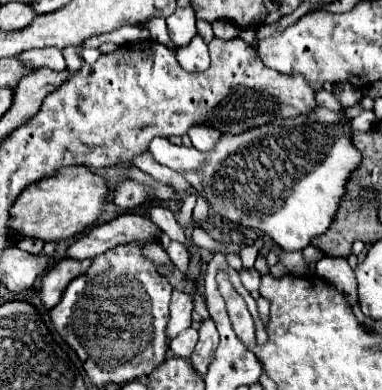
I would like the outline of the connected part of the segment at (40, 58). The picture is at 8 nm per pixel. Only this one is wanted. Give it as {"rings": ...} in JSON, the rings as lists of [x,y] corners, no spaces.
{"rings":[[[46,48],[46,50],[28,50],[28,52],[22,52],[18,56],[20,60],[24,60],[26,64],[30,62],[30,66],[46,66],[46,68],[52,68],[52,70],[66,70],[66,60],[64,60],[64,54],[62,50],[58,48]]]}

